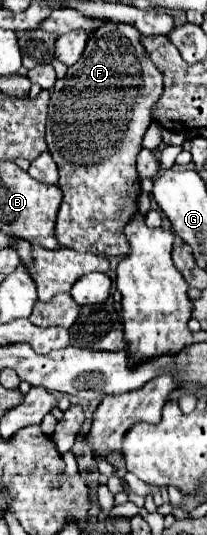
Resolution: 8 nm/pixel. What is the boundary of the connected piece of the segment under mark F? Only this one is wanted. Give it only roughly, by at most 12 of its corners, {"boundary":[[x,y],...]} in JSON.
{"boundary":[[129,23],[51,89],[63,247],[127,255],[163,73]]}

